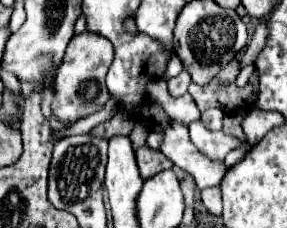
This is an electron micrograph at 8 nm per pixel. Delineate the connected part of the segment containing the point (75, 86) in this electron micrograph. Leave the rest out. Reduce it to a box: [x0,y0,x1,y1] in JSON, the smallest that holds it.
[52,32,114,126]

